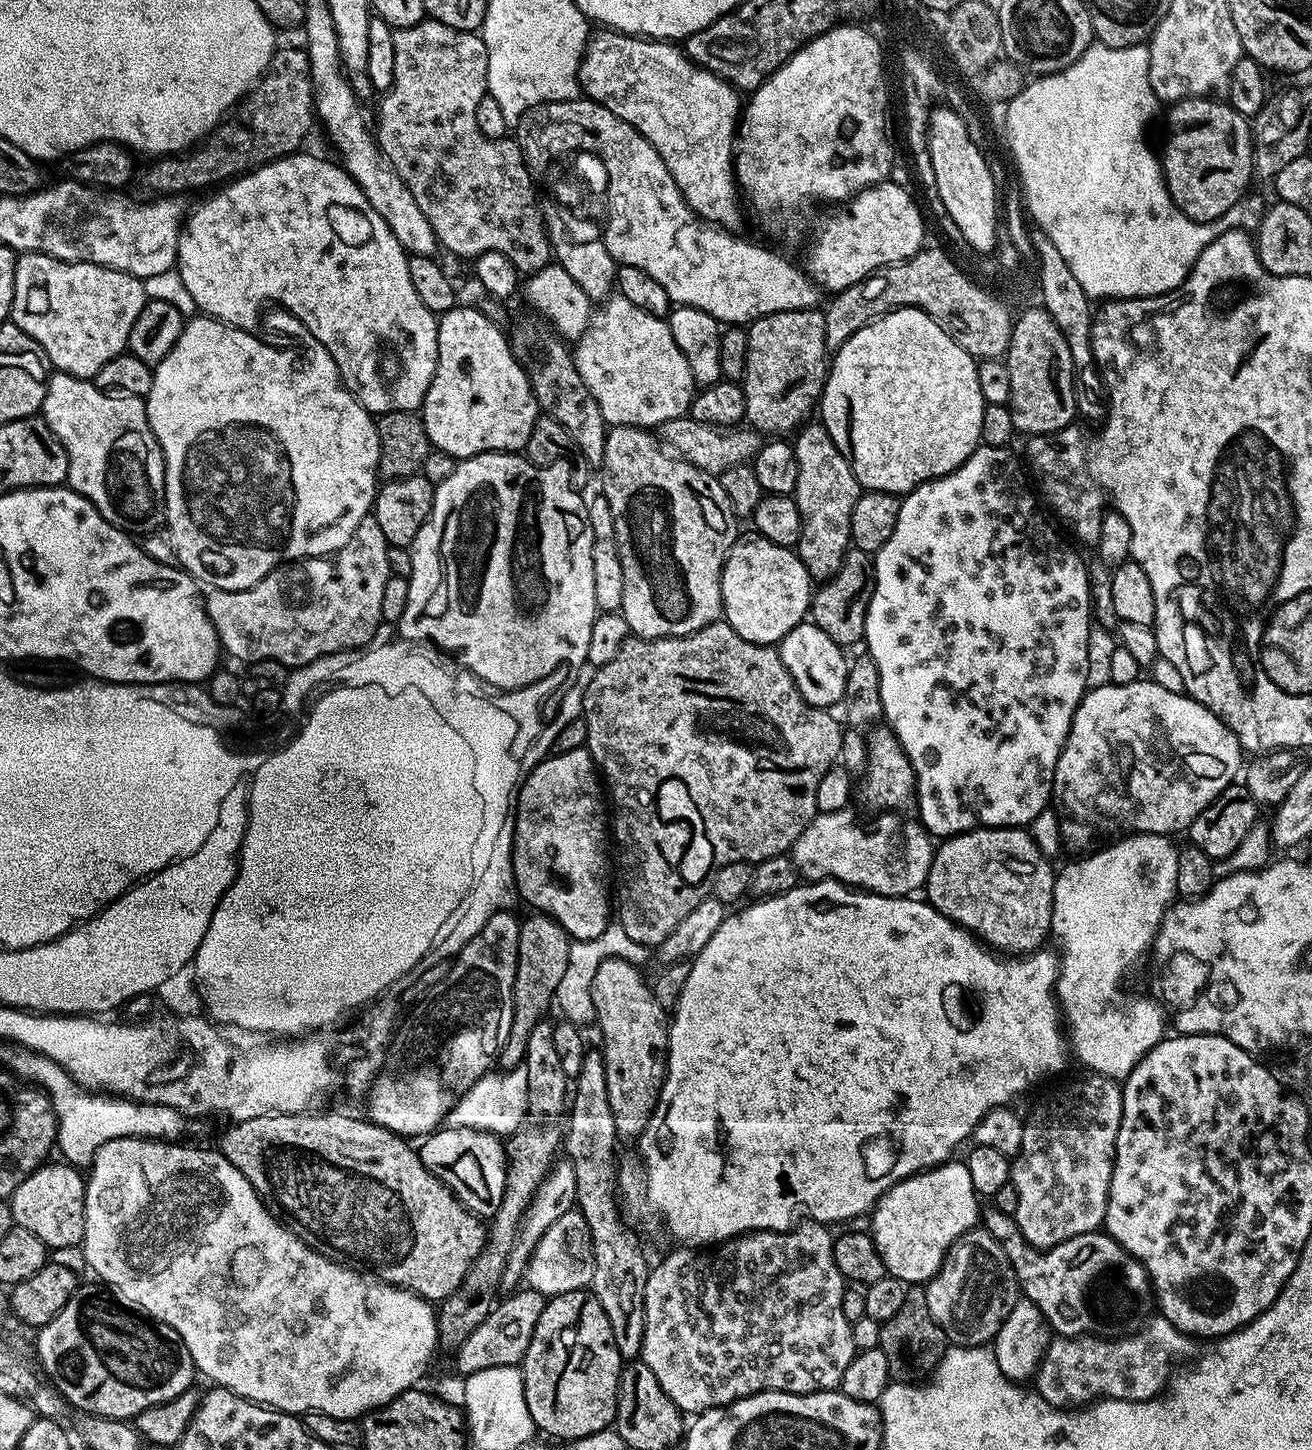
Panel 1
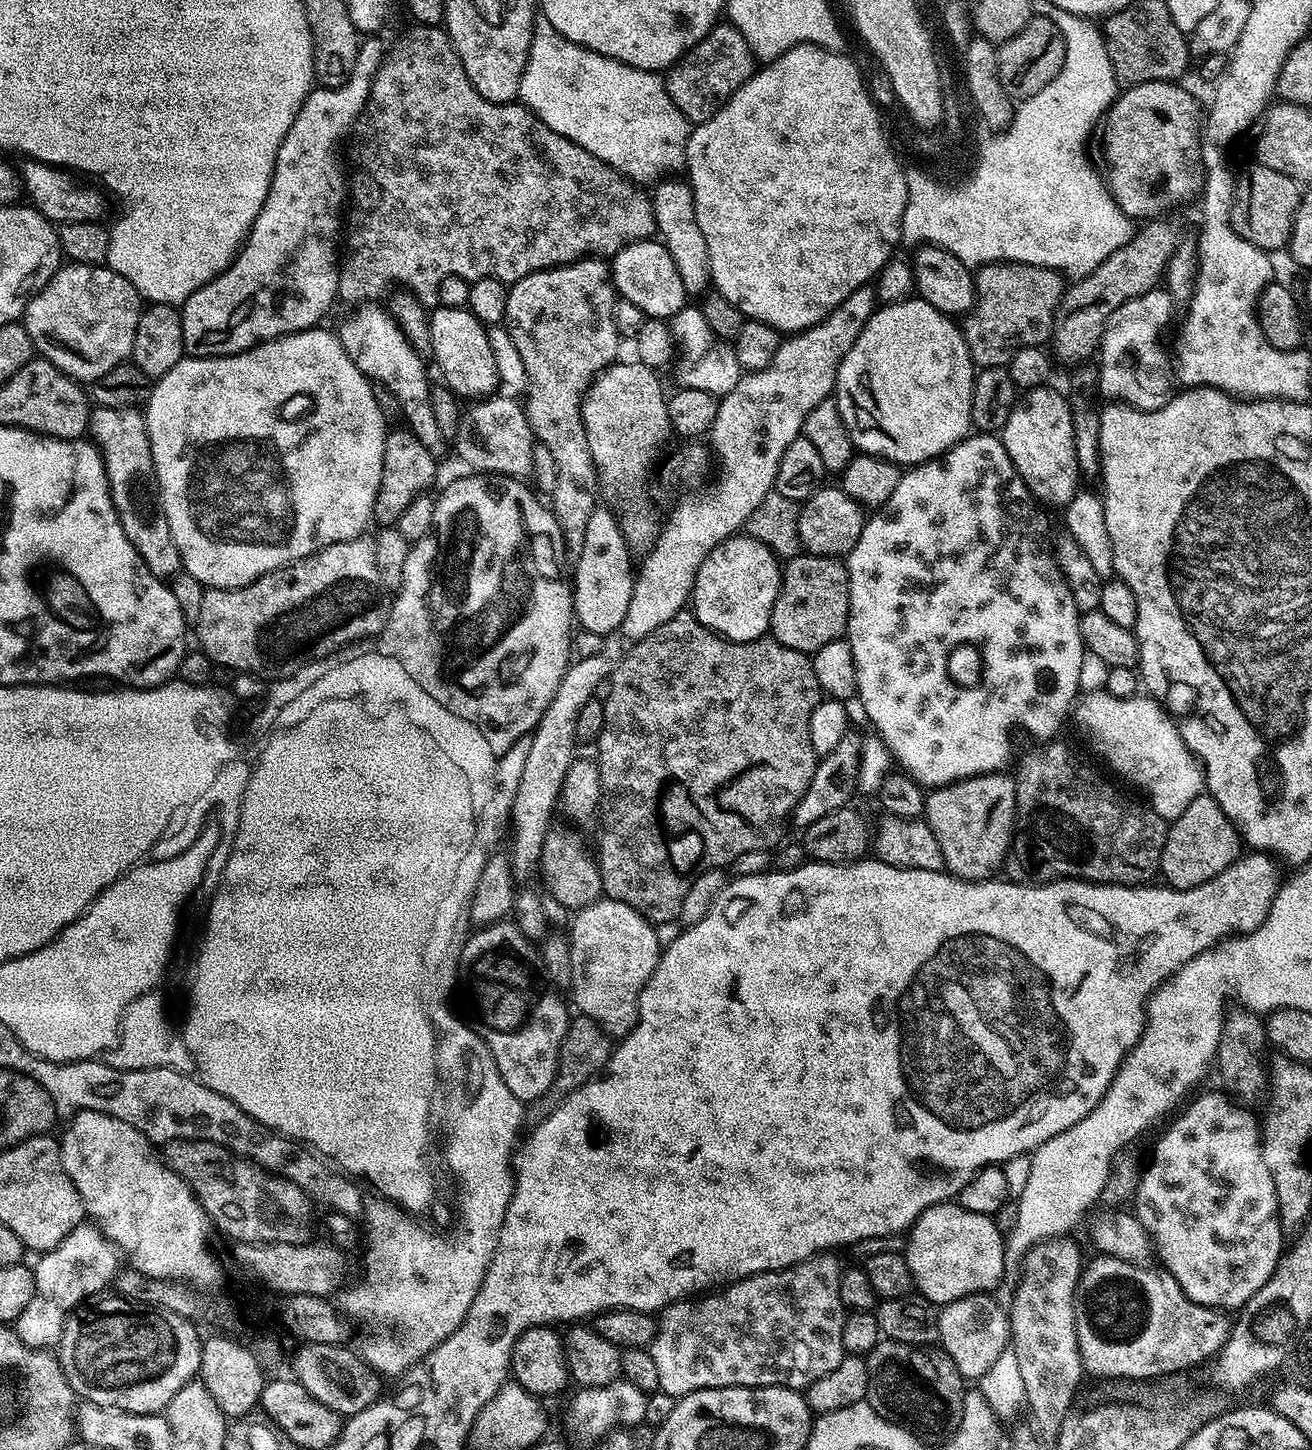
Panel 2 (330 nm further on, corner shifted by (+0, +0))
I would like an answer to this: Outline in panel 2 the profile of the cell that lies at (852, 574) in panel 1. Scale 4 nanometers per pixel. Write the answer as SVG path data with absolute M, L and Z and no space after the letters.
M797 554L782 568L780 593L774 602L770 635L799 652L815 654L819 648L841 639L848 631L847 567L835 556Z

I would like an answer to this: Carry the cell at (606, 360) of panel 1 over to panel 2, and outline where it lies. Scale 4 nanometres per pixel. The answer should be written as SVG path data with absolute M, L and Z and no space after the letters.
M686 306L676 316L671 317L670 327L674 341L674 369L676 384L682 388L706 390L719 398L725 396L739 382L742 369L736 357L735 347L729 341L718 338L706 322L699 307Z

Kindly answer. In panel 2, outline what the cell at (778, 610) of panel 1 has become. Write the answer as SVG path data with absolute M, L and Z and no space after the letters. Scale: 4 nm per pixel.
M747 534L734 535L714 546L714 550L710 550L710 554L696 572L696 584L690 597L691 611L695 612L702 626L728 640L758 640L769 631L774 602L780 593L781 579L781 561L767 546Z

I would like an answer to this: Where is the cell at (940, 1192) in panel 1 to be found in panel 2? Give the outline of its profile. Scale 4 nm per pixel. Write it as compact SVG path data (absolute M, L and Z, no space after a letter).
M945 1202L928 1208L906 1232L906 1243L902 1253L904 1261L910 1266L910 1274L915 1291L925 1296L932 1304L943 1306L963 1296L973 1296L975 1292L985 1294L1006 1276L1004 1270L1005 1237L995 1228L993 1217L974 1214L970 1210Z

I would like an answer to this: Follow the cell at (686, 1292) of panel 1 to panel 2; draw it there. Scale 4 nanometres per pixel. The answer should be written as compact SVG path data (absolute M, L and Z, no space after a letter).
M817 1254L809 1260L792 1264L788 1268L779 1268L776 1272L759 1272L757 1276L747 1276L745 1280L738 1280L735 1284L727 1285L723 1290L713 1291L711 1294L701 1295L699 1298L685 1298L668 1305L659 1313L656 1325L656 1336L651 1342L650 1353L658 1370L660 1391L675 1396L688 1396L691 1392L706 1390L707 1388L795 1388L806 1390L822 1374L830 1374L838 1362L845 1358L842 1346L842 1326L846 1309L842 1298L838 1298L838 1282L842 1271L842 1264L835 1260L832 1254Z

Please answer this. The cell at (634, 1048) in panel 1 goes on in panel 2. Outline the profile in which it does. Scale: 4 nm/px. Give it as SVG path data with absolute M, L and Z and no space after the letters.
M601 898L595 904L587 904L575 913L570 935L570 966L572 967L572 987L570 995L579 1011L589 1016L601 1027L609 1038L623 1038L632 1033L636 1021L640 1019L640 995L660 961L660 948L655 938L653 925L645 916L639 916L626 902Z

